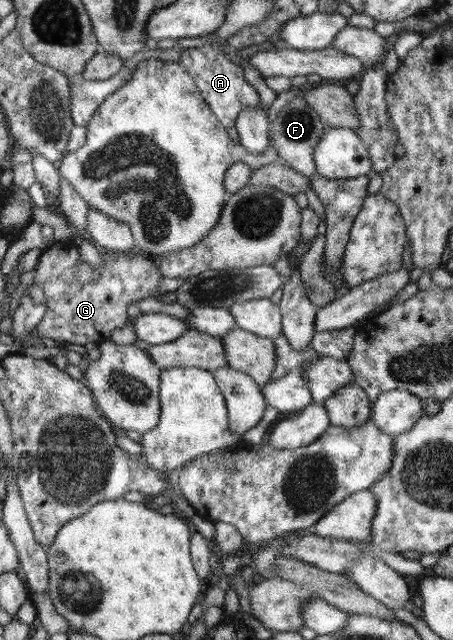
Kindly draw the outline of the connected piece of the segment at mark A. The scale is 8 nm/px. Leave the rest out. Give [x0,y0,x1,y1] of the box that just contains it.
[179,45,260,128]

